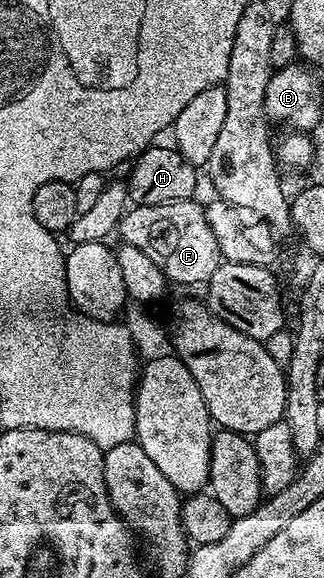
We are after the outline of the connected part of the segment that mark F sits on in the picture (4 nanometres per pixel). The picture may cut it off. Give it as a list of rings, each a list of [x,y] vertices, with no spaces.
[[[193,198],[179,200],[178,202],[166,202],[158,206],[138,204],[129,207],[120,220],[118,236],[121,237],[119,239],[123,243],[136,246],[138,250],[142,250],[142,254],[146,254],[146,258],[150,258],[150,262],[154,262],[154,266],[158,266],[158,270],[162,270],[162,274],[171,283],[173,280],[176,284],[203,285],[214,274],[214,270],[218,270],[222,257],[218,238],[214,238],[214,230],[210,230],[210,222],[206,222],[205,205],[199,204],[198,201],[199,199]]]

